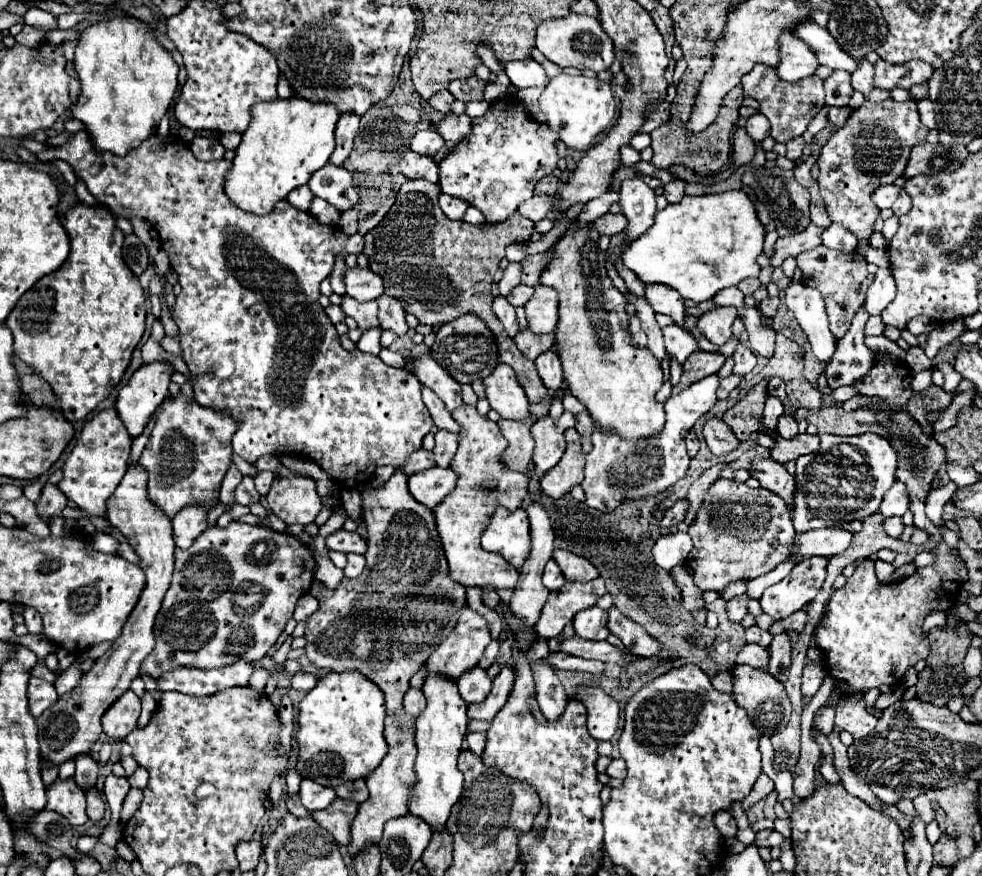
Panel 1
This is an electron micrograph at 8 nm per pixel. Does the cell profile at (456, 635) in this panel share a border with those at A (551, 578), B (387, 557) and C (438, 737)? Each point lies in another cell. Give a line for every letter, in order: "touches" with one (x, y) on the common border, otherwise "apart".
A: apart
B: touches (446, 634)
C: touches (439, 672)

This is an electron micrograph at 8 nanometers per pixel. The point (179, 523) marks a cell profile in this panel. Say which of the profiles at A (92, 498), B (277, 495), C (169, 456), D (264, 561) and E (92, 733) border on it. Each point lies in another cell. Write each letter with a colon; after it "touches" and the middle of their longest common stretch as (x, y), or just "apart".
A: apart
B: apart
C: touches (191, 503)
D: touches (193, 540)
E: touches (172, 533)

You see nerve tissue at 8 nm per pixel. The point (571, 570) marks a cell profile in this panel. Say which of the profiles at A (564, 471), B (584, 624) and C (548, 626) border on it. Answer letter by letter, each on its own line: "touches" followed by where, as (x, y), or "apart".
A: apart
B: apart
C: touches (582, 581)

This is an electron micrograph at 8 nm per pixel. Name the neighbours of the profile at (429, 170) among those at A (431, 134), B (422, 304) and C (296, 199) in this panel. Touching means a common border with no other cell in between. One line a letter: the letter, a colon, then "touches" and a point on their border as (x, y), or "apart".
A: touches (421, 153)
B: touches (424, 179)
C: apart

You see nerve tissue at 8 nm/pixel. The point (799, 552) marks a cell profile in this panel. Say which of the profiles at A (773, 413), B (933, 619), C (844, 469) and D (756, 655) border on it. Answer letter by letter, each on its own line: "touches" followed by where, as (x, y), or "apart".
A: apart
B: apart
C: touches (820, 527)
D: apart

